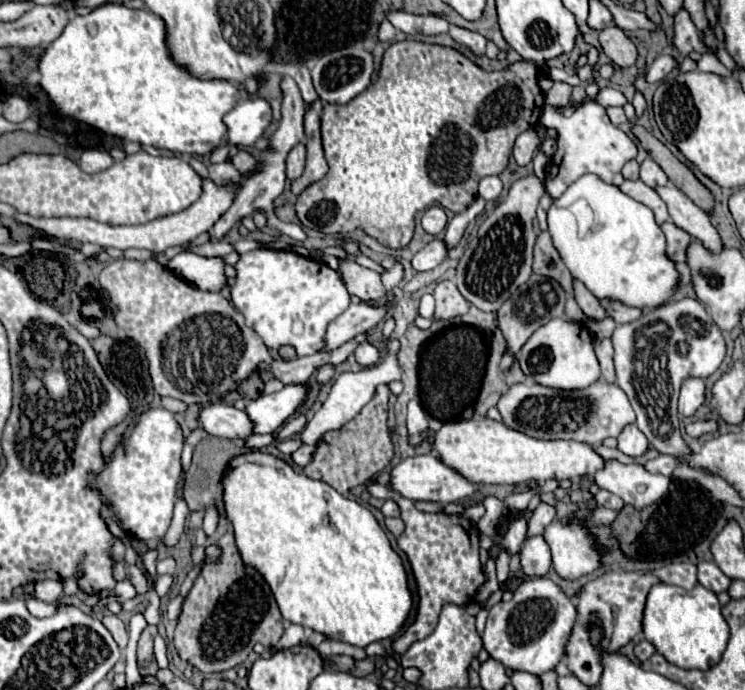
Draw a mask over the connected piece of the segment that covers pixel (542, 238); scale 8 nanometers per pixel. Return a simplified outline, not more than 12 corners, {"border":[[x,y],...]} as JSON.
{"border":[[547,230],[537,236],[533,272],[555,278],[567,294],[573,278]]}

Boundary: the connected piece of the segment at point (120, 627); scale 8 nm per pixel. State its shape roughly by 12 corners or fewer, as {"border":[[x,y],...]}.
{"border":[[103,616],[101,622],[109,628],[117,646],[125,650],[129,632],[117,616]]}

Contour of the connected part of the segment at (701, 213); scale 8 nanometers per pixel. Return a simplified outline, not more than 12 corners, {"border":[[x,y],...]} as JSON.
{"border":[[673,184],[653,188],[669,218],[711,252],[723,248],[705,210]]}

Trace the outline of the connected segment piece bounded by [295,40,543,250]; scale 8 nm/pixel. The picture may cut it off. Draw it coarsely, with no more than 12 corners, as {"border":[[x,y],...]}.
{"border":[[395,42],[323,104],[301,224],[399,250],[539,122],[533,62]]}

